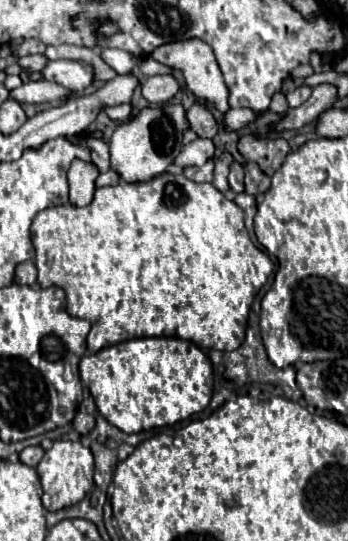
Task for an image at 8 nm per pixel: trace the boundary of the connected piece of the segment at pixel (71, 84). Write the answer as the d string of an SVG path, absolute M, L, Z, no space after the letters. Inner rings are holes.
M56 60L44 66L42 76L68 90L84 90L92 84L92 66L76 60Z

